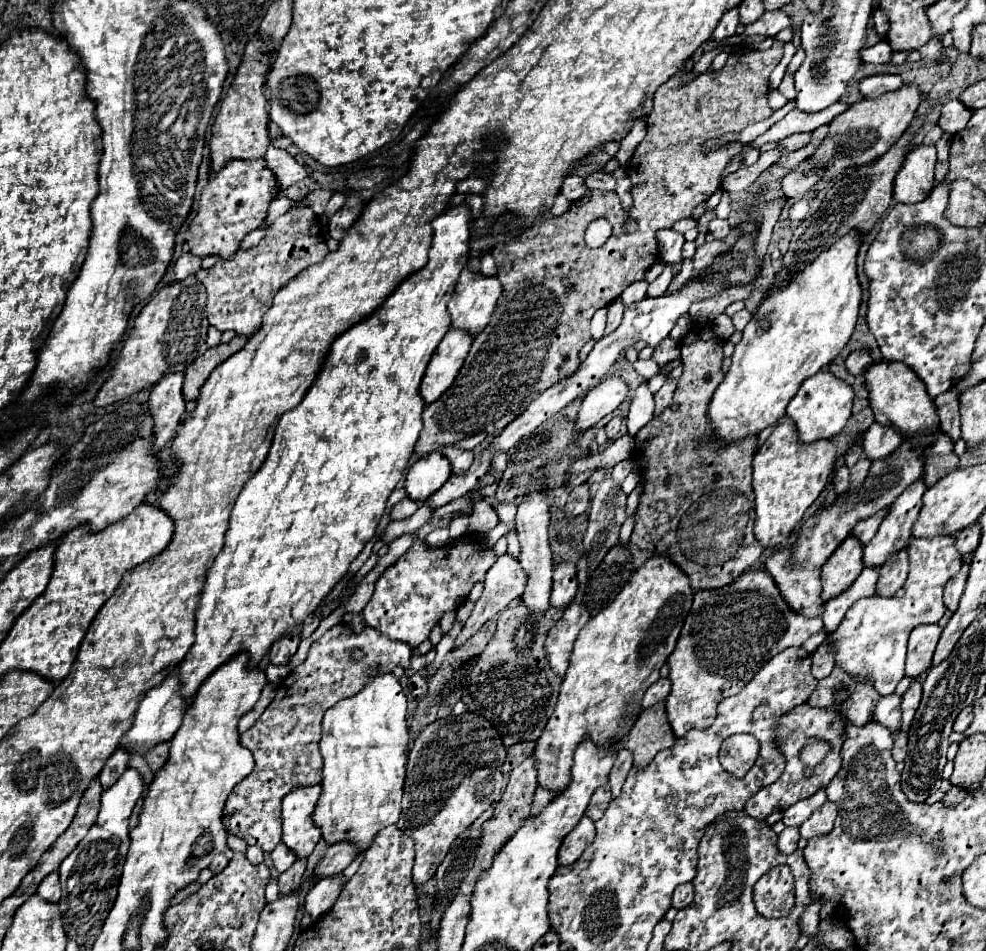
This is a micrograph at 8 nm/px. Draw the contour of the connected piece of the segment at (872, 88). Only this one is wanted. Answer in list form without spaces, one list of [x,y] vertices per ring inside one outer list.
[[[877,74],[877,76],[869,76],[863,78],[859,84],[859,90],[865,98],[873,98],[873,96],[881,96],[885,92],[895,92],[903,86],[901,76],[897,74]]]

